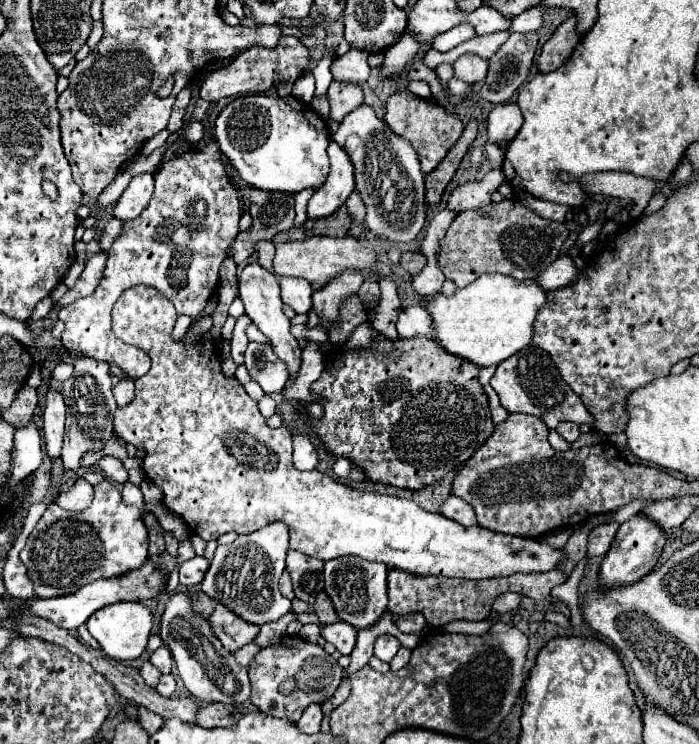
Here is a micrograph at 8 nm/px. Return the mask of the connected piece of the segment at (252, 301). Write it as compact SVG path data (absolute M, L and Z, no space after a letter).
M257 263L247 265L239 275L239 297L245 303L245 313L259 327L259 331L269 339L271 349L289 369L289 381L293 381L293 377L299 373L299 367L301 367L301 347L299 347L299 341L289 333L289 319L285 317L285 313L281 309L283 303L281 303L277 277L271 271L265 271Z

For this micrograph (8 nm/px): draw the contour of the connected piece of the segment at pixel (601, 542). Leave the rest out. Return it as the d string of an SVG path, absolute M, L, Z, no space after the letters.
M617 523L597 525L587 537L587 557L603 557L613 543L617 527Z

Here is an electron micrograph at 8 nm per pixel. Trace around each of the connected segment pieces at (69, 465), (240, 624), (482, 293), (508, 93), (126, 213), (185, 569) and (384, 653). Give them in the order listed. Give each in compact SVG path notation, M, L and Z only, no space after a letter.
M79 355L75 363L75 373L71 375L71 379L63 383L61 393L67 403L67 427L65 427L61 459L67 471L77 473L81 469L81 459L87 453L101 451L105 443L113 437L113 413L117 409L117 403L111 391L109 365Z
M225 605L215 607L215 611L209 617L209 623L211 623L213 633L217 635L217 639L231 653L241 649L243 645L251 643L259 635L259 629L261 629L257 625L249 625L249 623L241 621L241 617L237 617Z
M491 273L491 275L481 275L475 279L471 285L457 289L453 297L445 297L443 293L431 297L427 301L427 311L433 315L435 323L435 341L439 341L445 351L465 357L467 361L479 365L479 367L489 367L489 365L499 365L507 357L515 355L523 347L531 345L533 341L533 321L539 313L539 309L547 301L547 291L537 283L537 281L517 281L513 277L505 277L501 273Z
M537 31L511 33L507 43L489 59L489 71L485 77L485 85L479 91L479 97L495 105L507 103L507 99L511 99L527 79L537 43Z
M137 175L119 197L113 215L121 221L135 219L147 205L153 193L153 175Z
M205 557L187 559L179 565L179 583L185 587L199 587L207 569L209 569L209 561Z
M381 635L375 643L375 657L379 657L381 661L391 661L395 657L395 653L399 651L399 641L393 635Z

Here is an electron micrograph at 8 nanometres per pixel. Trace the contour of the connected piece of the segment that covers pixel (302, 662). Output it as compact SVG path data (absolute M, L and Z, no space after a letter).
M297 635L283 637L279 645L261 649L249 669L251 679L251 703L269 717L283 717L299 721L305 707L311 703L323 703L331 699L343 679L343 669L335 657L329 655L321 645L313 645Z

